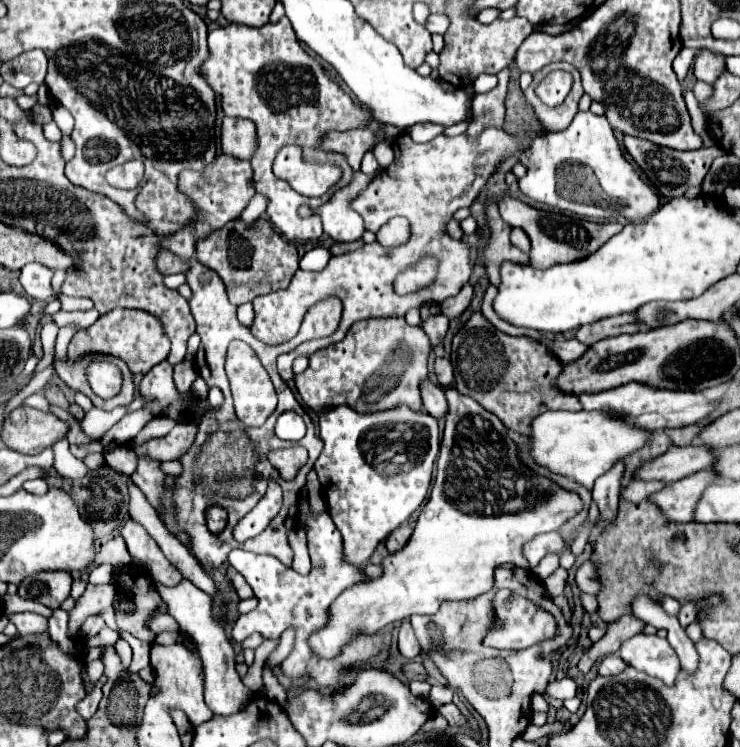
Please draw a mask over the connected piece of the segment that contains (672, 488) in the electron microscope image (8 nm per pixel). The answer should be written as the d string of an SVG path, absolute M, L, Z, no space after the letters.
M696 471L680 481L666 485L662 491L648 495L648 501L654 503L668 521L684 523L692 519L692 507L696 507L700 491L712 483L718 483L712 471Z

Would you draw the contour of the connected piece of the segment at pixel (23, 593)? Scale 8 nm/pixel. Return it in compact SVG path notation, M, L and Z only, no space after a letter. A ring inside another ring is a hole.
M42 571L26 577L18 585L18 595L24 599L34 599L50 609L58 609L62 601L70 595L72 575L68 571Z

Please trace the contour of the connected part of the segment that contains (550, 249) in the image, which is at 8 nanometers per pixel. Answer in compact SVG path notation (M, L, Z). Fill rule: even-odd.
M502 193L498 197L498 209L500 209L502 219L510 227L520 227L530 237L530 241L532 241L530 263L536 269L548 269L556 263L572 263L576 259L584 259L584 255L590 255L592 251L596 251L596 247L604 245L606 239L620 233L622 227L624 227L618 221L594 223L594 221L588 221L588 219L578 219L578 217L568 217L568 215L562 215L562 213L542 211L542 209L536 209L536 207L530 207L530 205L522 203L520 199L512 197L510 193Z

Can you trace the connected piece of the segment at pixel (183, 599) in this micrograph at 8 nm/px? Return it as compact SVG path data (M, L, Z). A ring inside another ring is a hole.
M182 579L174 587L164 587L160 583L154 583L154 585L156 585L156 591L160 593L160 597L164 599L168 613L180 623L180 629L186 635L190 635L198 647L198 653L200 653L202 663L204 663L204 675L206 675L206 689L204 689L206 705L210 707L210 711L214 715L228 717L228 715L238 713L244 707L244 703L252 697L252 691L240 681L240 675L234 669L234 663L236 663L234 649L230 645L230 639L224 633L222 619L214 611L214 601L210 599L208 593L198 589L188 579Z

